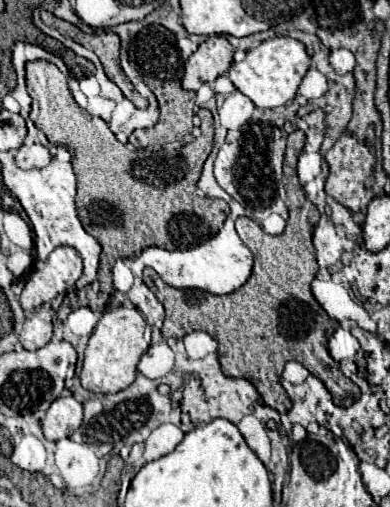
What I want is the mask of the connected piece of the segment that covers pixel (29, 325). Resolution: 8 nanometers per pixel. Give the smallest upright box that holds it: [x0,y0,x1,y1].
[20,305,54,351]

